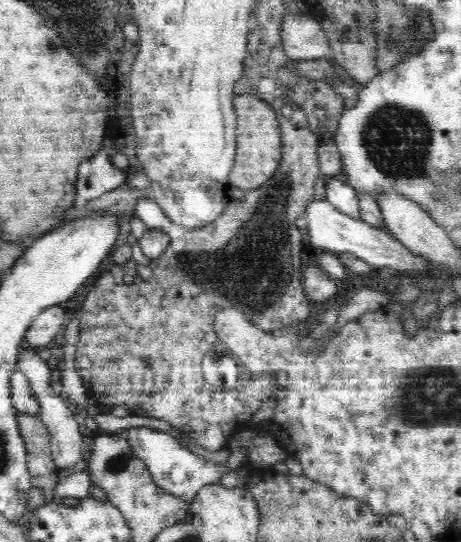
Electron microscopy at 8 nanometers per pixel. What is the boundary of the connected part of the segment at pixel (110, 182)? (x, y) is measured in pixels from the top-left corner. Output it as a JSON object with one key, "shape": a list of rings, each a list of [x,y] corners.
{"shape":[[[98,150],[88,161],[80,163],[80,175],[75,183],[75,206],[84,207],[88,201],[120,187],[126,179],[127,172],[113,166],[104,150]]]}

